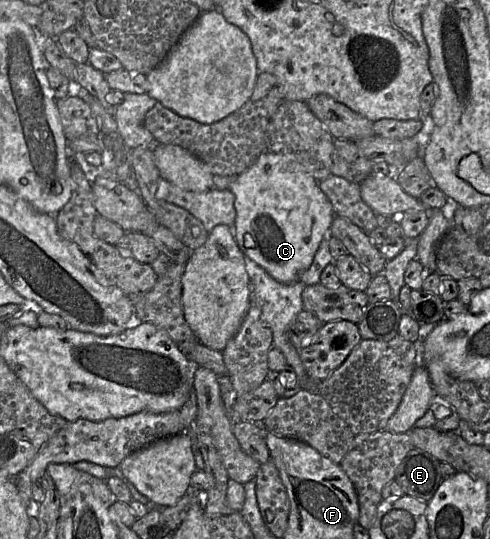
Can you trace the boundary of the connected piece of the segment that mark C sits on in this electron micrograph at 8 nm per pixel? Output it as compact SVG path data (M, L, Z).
M267 151L246 171L236 176L229 187L235 195L234 238L239 248L281 283L299 281L299 275L311 266L321 241L328 236L332 220L336 216L332 203L318 183L295 160Z

